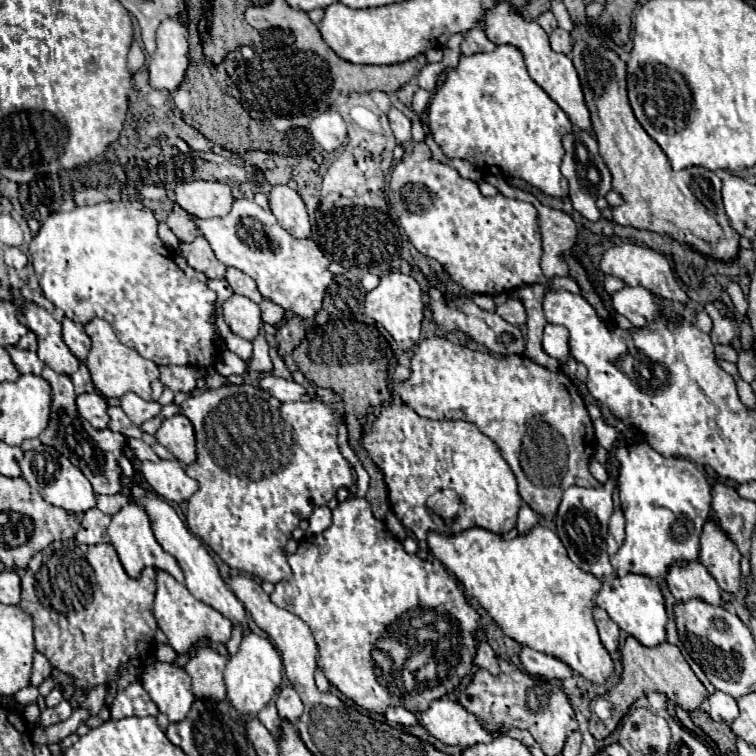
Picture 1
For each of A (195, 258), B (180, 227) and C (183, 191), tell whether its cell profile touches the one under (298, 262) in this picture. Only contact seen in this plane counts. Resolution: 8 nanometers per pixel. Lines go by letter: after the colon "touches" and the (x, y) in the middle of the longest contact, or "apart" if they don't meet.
A: touches (213, 250)
B: touches (196, 225)
C: touches (216, 217)

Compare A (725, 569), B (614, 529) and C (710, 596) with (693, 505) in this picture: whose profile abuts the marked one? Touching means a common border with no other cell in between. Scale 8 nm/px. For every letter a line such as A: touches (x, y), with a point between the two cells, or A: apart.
A: touches (699, 538)
B: touches (624, 531)
C: touches (676, 563)

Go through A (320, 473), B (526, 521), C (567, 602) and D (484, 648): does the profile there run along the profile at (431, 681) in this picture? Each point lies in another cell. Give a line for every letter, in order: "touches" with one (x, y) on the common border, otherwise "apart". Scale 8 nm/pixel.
A: touches (291, 571)
B: apart
C: touches (453, 575)
D: touches (475, 651)

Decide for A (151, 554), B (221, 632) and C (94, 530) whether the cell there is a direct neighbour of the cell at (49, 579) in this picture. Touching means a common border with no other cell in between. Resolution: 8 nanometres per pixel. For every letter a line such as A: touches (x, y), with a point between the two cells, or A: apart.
A: touches (123, 566)
B: touches (154, 599)
C: touches (89, 544)

